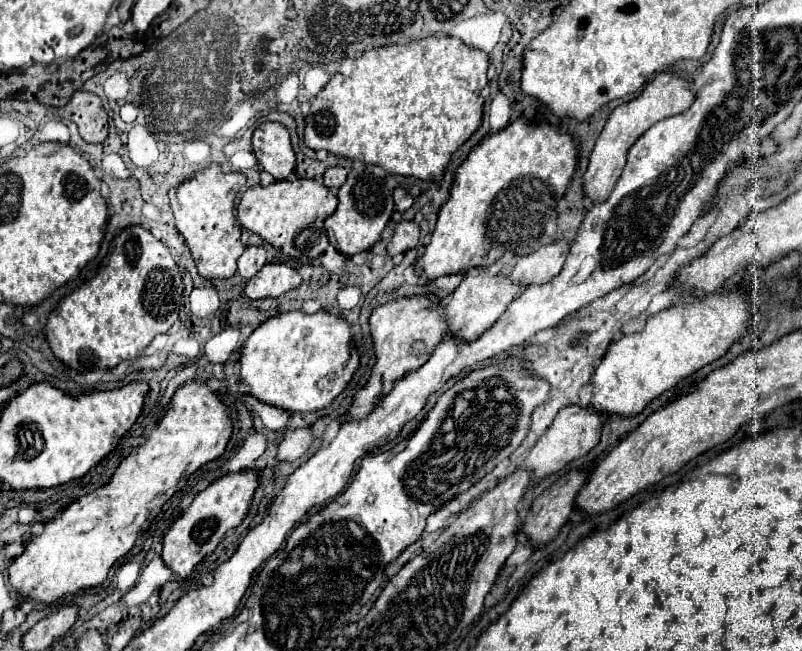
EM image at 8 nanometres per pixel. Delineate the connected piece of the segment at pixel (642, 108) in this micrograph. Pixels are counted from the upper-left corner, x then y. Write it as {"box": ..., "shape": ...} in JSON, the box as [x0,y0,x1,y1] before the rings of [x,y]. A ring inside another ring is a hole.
{"box":[584,71,692,199],"shape":[[[668,71],[668,73],[656,75],[656,79],[650,85],[646,85],[646,89],[642,91],[640,97],[632,99],[630,103],[618,105],[610,113],[610,117],[594,145],[594,151],[590,155],[588,171],[584,175],[584,193],[590,199],[608,197],[608,193],[612,193],[612,185],[618,181],[618,177],[622,173],[626,153],[634,145],[634,141],[638,141],[638,137],[644,135],[654,123],[658,123],[666,117],[672,117],[676,113],[682,113],[688,107],[688,103],[692,103],[692,91],[690,91],[688,79],[676,75],[674,71]]]}

